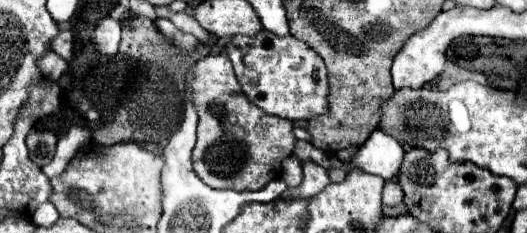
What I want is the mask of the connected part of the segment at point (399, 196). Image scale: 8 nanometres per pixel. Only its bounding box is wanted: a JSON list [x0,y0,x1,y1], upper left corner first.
[382,181,404,207]

